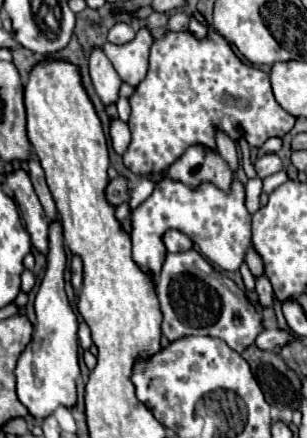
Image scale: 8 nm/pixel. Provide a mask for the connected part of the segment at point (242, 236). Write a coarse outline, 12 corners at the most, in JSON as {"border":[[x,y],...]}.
{"border":[[165,177],[131,215],[133,261],[153,283],[179,229],[225,271],[251,245],[245,187]]}

